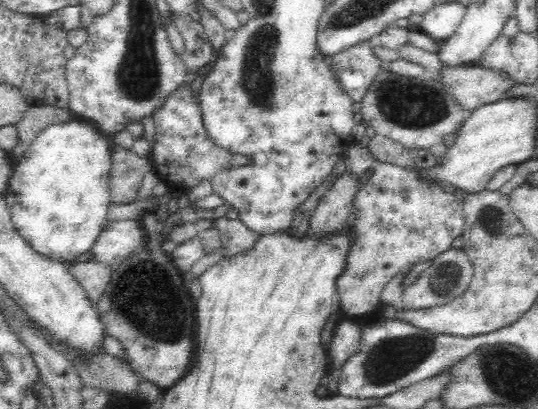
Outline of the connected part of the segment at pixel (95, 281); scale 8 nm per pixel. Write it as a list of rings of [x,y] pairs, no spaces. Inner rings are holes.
[[[89,260],[71,264],[69,273],[73,274],[77,282],[81,284],[87,299],[91,300],[93,305],[97,305],[106,285],[110,283],[113,270],[107,263]]]

